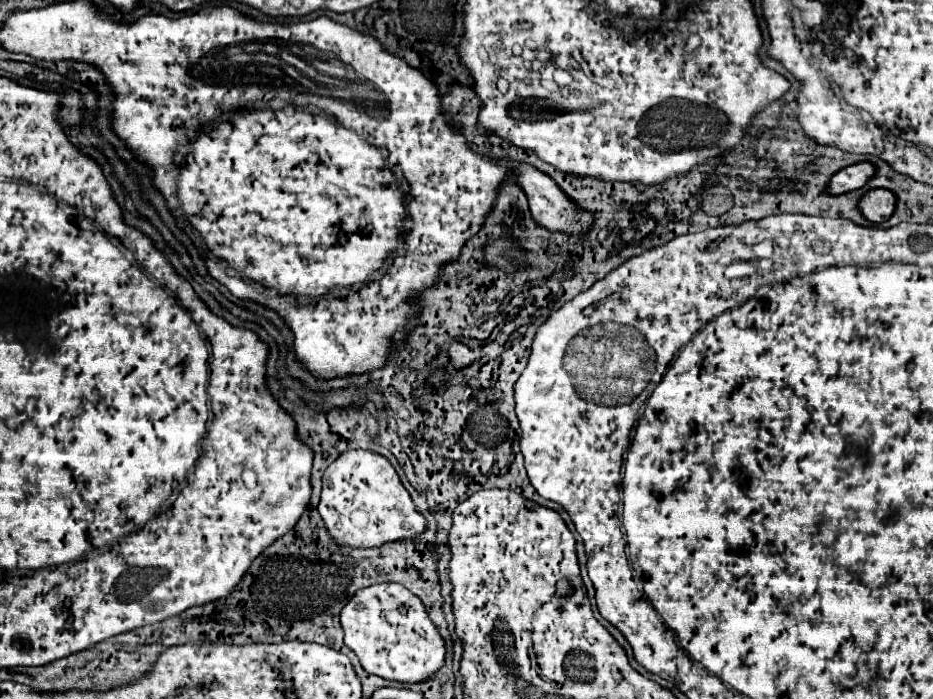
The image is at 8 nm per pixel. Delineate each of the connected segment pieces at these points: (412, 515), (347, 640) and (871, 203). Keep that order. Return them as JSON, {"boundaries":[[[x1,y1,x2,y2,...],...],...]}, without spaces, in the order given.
{"boundaries":[[[371,451,341,453,323,473,323,491,317,505,335,543,355,549,379,547,389,541,419,539,427,531,427,519,415,509,393,465]],[[379,583,357,591,341,611,344,643,371,675,399,683,429,681,445,665,445,639,417,595,399,583]],[[871,189,867,195,863,195,863,199,859,199,857,207,867,221,883,223,895,211,895,195,891,195,891,191]]]}

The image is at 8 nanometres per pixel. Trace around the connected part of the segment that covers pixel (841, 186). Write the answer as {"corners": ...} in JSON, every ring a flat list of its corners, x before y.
{"corners":[[859,163,859,165,845,167,829,179,827,193,829,195,843,195,843,193,855,191,855,189,863,187,867,183,867,179,871,179,871,175,873,175,871,163]]}

